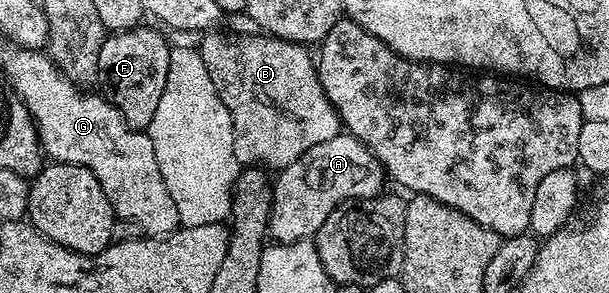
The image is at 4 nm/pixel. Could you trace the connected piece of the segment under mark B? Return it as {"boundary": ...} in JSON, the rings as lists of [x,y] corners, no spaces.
{"boundary":[[[207,32],[197,43],[201,60],[209,68],[209,80],[221,96],[225,108],[229,108],[233,120],[233,156],[237,156],[240,167],[262,166],[271,172],[278,172],[293,160],[297,160],[309,148],[324,140],[333,140],[341,133],[339,113],[325,96],[316,59],[306,45],[286,42],[284,38],[272,38],[262,32],[243,34],[240,38],[226,38],[220,32]]]}

